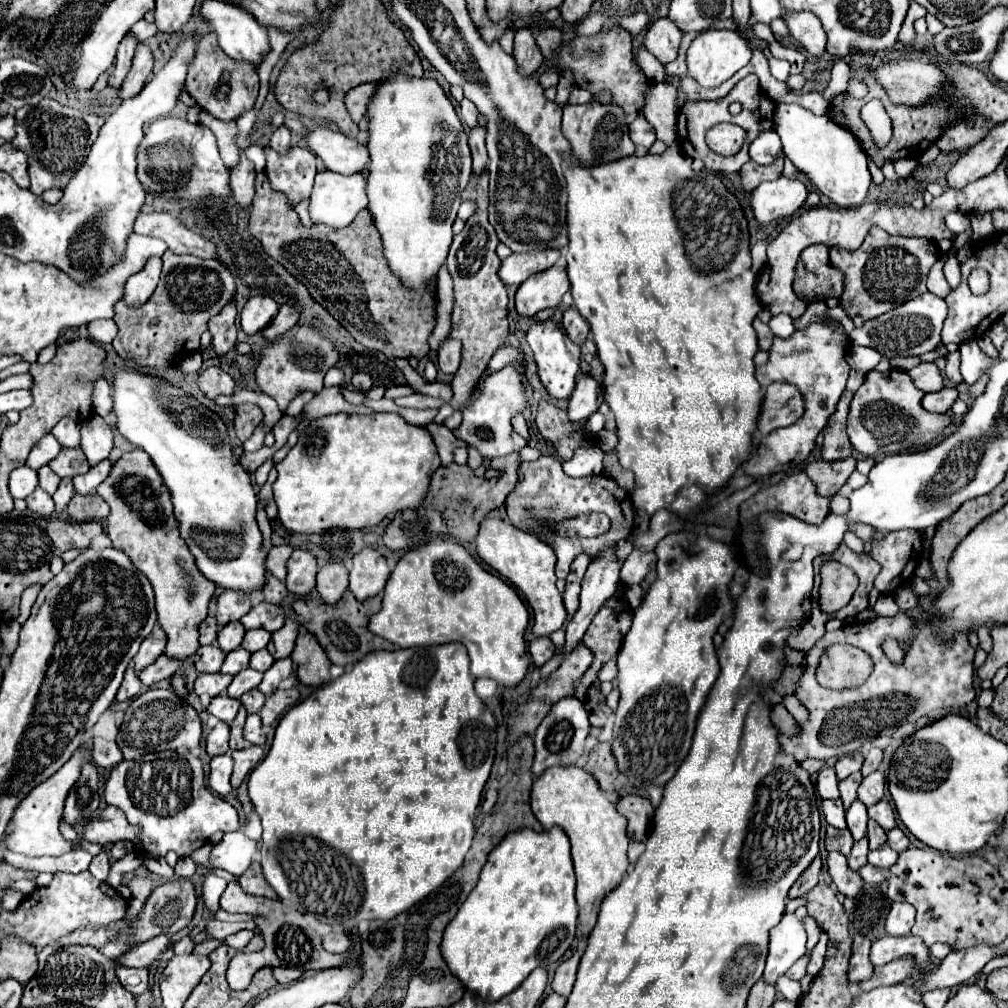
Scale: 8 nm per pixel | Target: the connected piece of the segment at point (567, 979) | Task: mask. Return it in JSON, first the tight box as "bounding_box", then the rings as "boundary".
{"bounding_box":[552,952,580,996],"boundary":[[[574,952],[568,960],[564,960],[556,974],[554,974],[554,980],[552,980],[552,988],[556,994],[560,996],[570,996],[572,992],[572,986],[574,986],[574,980],[576,980],[576,970],[578,970],[578,964],[580,964],[580,952]]]}

